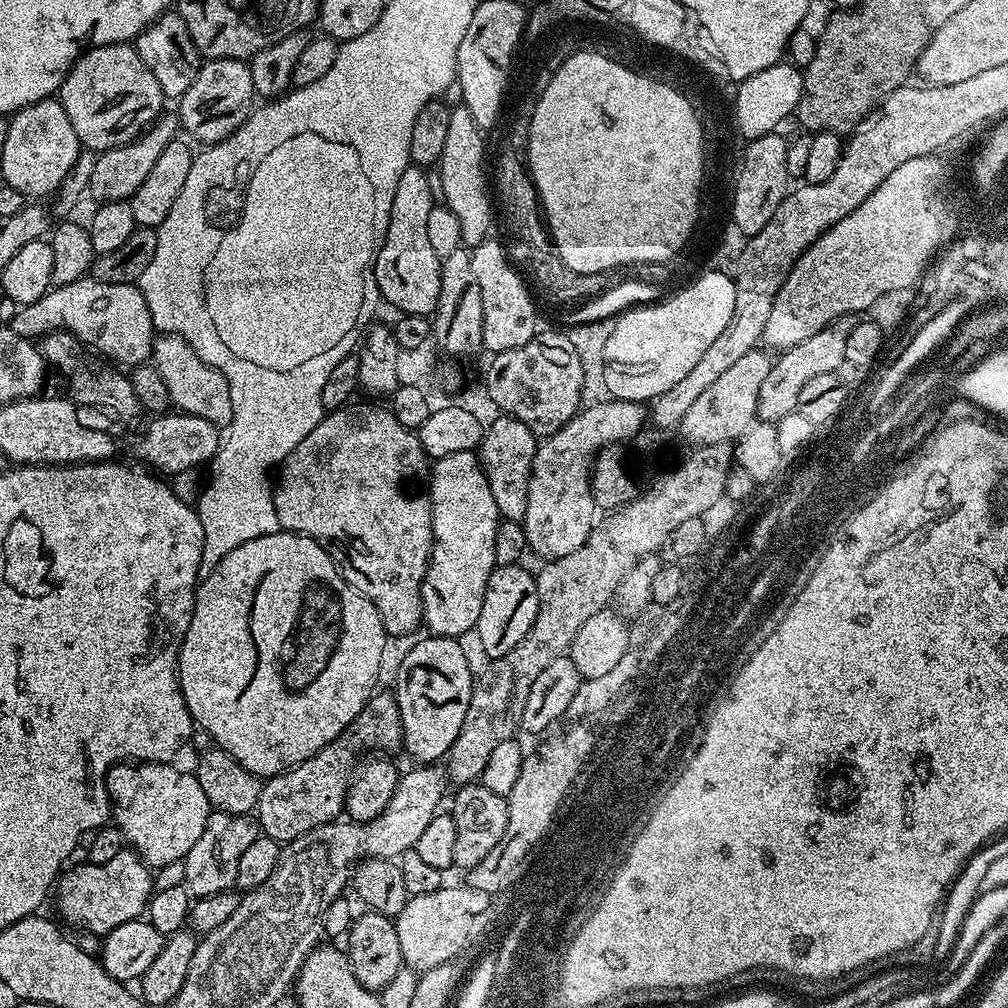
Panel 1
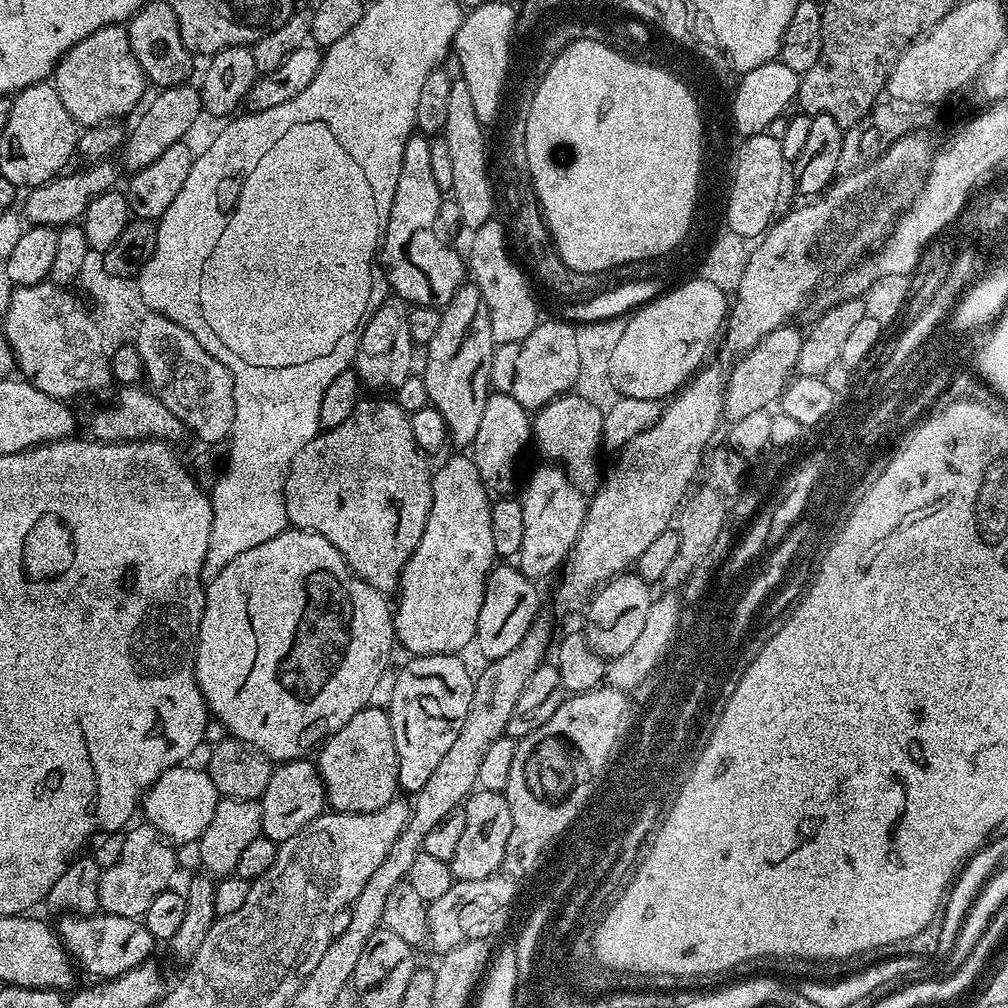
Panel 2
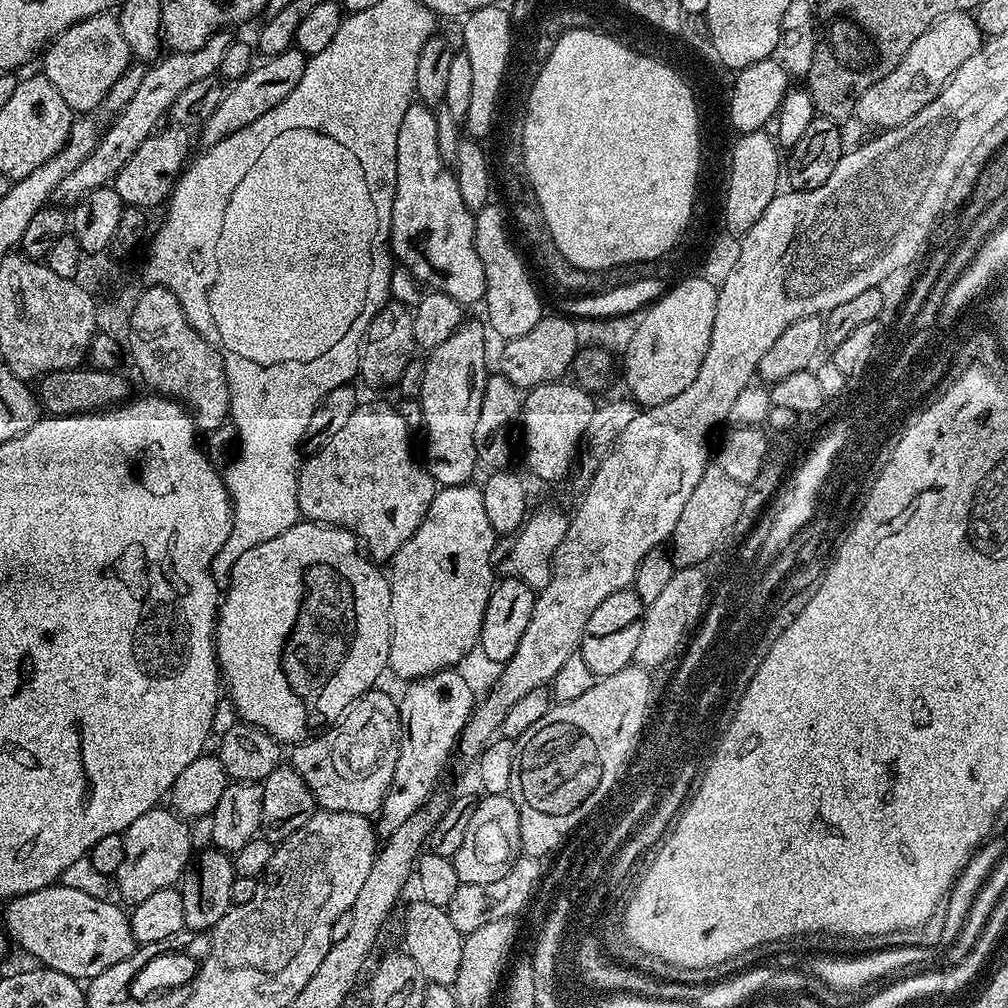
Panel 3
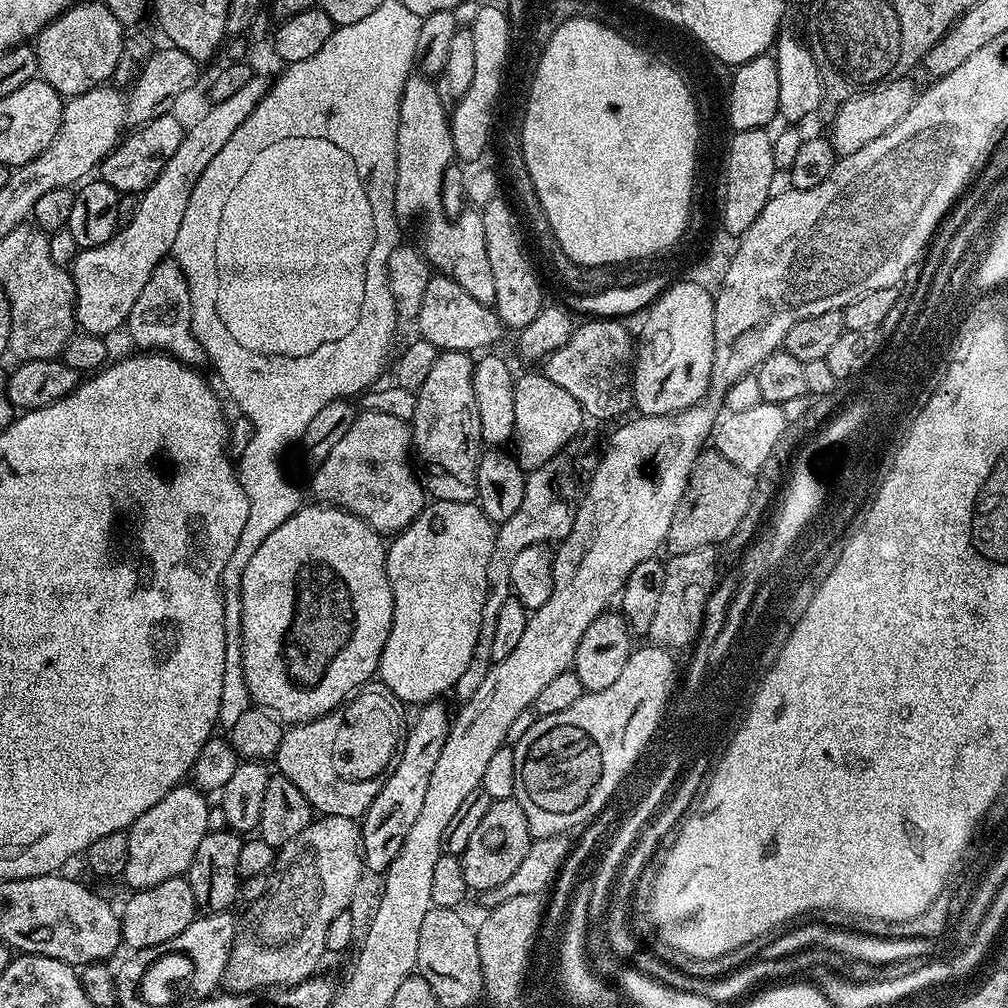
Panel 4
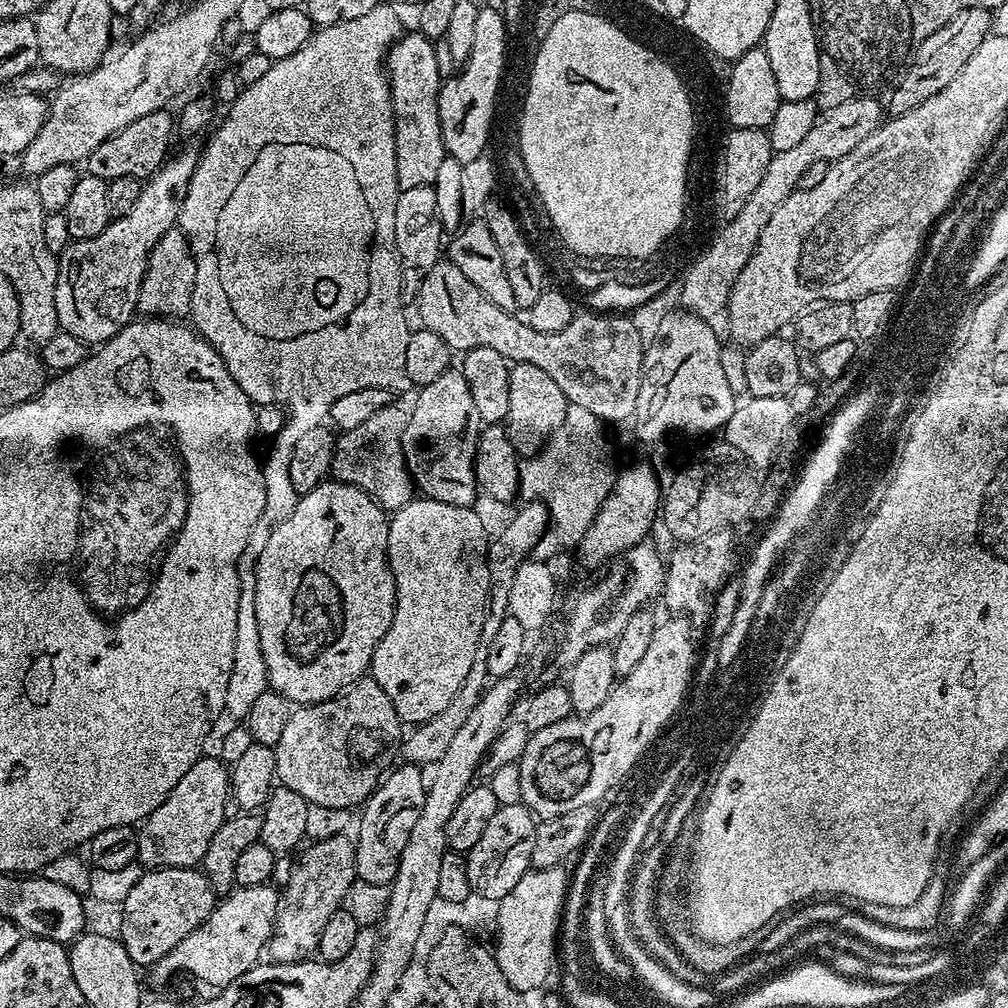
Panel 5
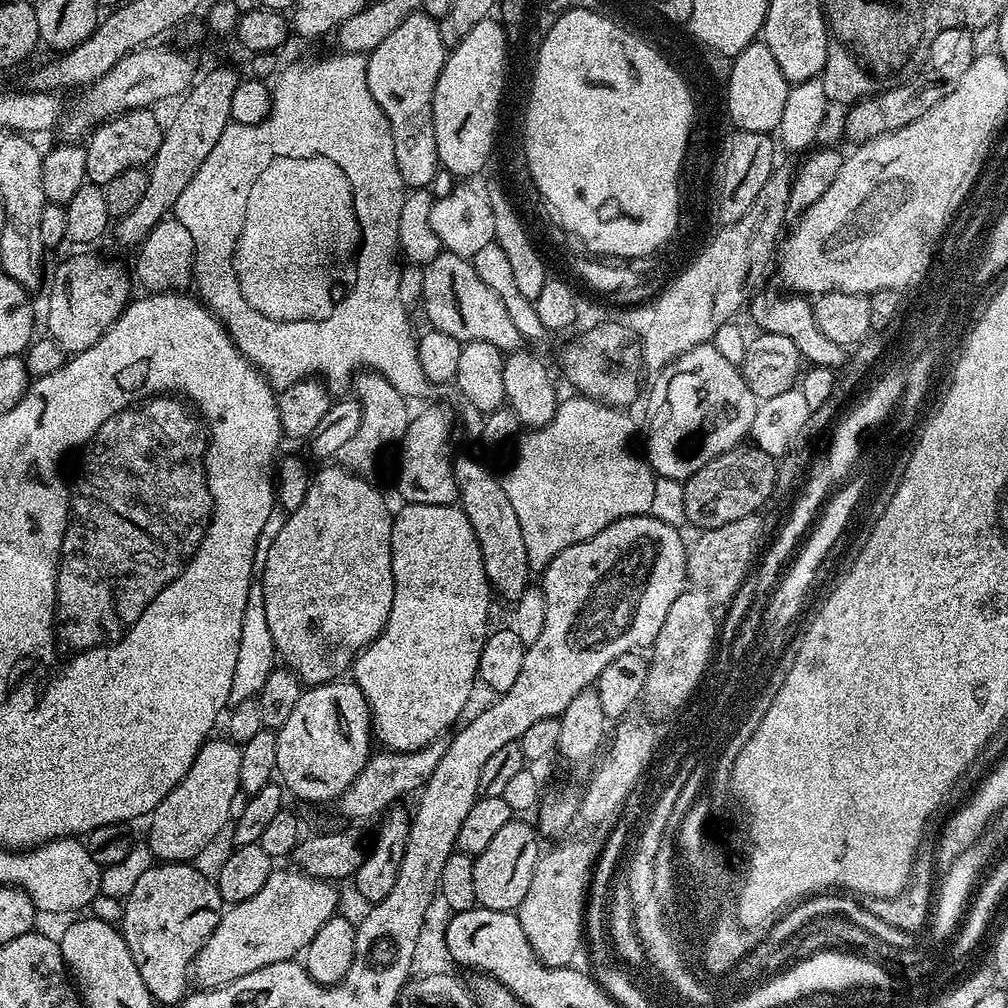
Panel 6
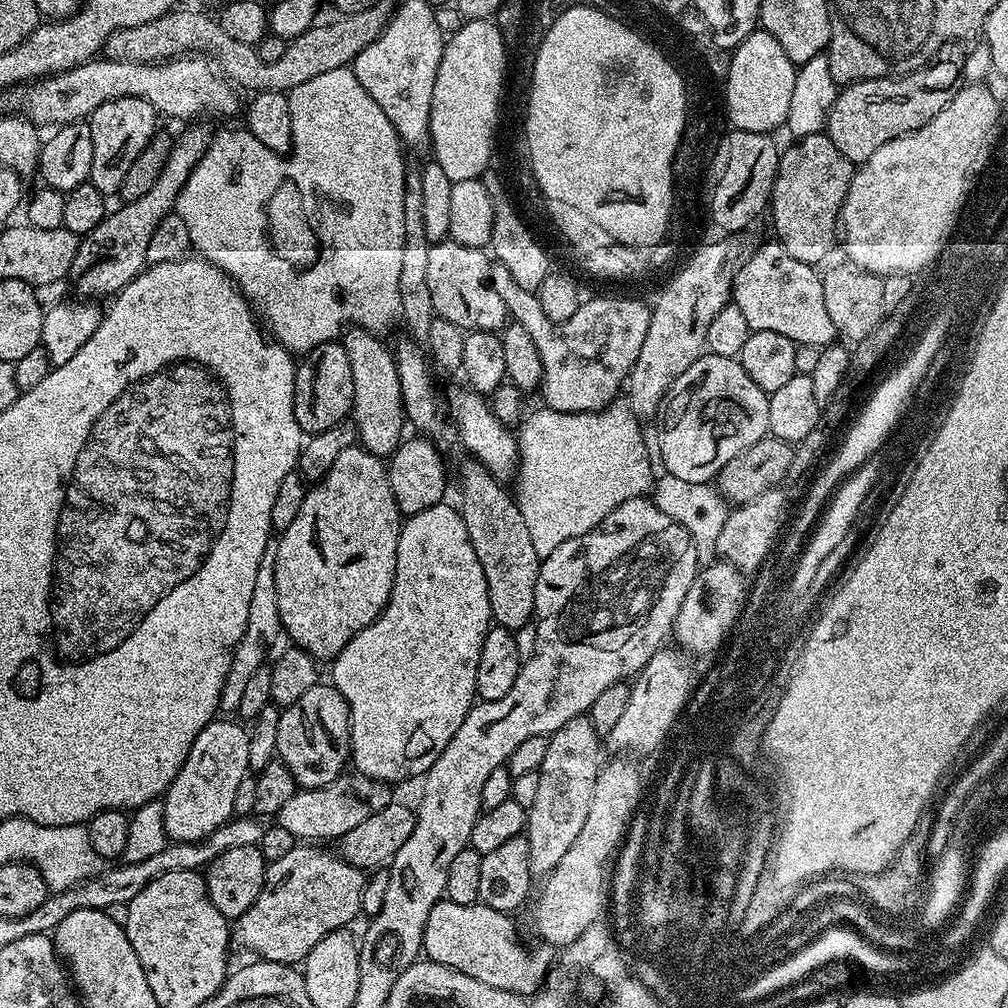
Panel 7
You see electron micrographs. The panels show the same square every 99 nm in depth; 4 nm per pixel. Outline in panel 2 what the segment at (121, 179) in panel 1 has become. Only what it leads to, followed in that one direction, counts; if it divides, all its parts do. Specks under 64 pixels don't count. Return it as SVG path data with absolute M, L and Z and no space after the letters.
M185 82L176 84L172 88L159 89L155 93L157 96L152 101L150 101L151 99L147 101L148 109L144 113L141 111L135 117L135 119L137 118L136 125L131 125L118 152L121 160L119 163L122 168L122 163L124 163L125 173L131 174L150 166L150 162L154 162L154 158L158 158L170 146L181 143L187 137L184 135L195 126L196 119L202 116L199 87L192 85L191 88L190 85L191 83Z

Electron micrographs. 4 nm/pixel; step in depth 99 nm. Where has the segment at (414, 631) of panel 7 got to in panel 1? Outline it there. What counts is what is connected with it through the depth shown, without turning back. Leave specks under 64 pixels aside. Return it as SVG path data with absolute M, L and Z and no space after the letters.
M463 452L462 454L446 454L446 458L435 461L430 468L430 495L432 497L432 555L428 557L428 569L422 582L422 610L424 618L423 627L434 636L450 636L464 638L471 633L478 622L478 614L482 614L482 598L486 598L486 582L490 578L493 568L497 567L494 558L494 534L498 534L500 525L500 511L494 503L494 494L490 494L490 482L486 482L486 474L480 469L480 458L476 452Z

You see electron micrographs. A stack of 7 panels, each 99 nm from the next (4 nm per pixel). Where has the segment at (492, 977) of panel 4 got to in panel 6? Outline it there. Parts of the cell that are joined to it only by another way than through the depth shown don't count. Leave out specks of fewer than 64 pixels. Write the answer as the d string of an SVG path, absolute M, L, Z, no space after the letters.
M568 840L565 844L550 849L549 852L547 849L536 863L530 890L526 890L526 898L522 898L518 915L522 930L528 935L528 941L532 943L533 950L546 966L583 969L589 963L585 939L585 903L597 857L596 844L594 846L588 840Z

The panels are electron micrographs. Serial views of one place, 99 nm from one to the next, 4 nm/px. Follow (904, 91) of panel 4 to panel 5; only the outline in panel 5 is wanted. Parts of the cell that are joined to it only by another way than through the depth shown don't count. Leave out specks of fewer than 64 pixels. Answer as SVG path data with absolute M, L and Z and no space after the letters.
M875 95L859 96L852 98L850 102L842 102L842 106L834 106L823 113L822 118L817 119L816 124L798 142L798 146L793 146L791 150L773 152L770 158L770 166L766 166L766 175L762 177L762 182L758 182L754 194L746 200L746 206L738 210L738 216L730 222L726 230L719 236L719 243L712 248L712 252L704 257L698 265L687 269L686 275L682 280L684 289L680 292L680 300L685 309L691 310L697 316L713 318L725 311L728 307L728 299L732 293L734 282L738 274L750 262L750 258L756 253L758 242L762 238L762 230L766 230L770 223L770 217L774 215L774 210L786 202L786 198L791 192L800 188L800 179L814 162L826 162L831 164L834 160L840 160L858 142L866 142L870 134L879 130L880 125L885 123L886 108L883 103L879 104Z

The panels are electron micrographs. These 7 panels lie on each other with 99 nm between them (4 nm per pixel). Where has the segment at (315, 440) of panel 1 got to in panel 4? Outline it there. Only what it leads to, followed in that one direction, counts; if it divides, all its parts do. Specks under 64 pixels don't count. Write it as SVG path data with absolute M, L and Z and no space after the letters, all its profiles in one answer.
M361 411L356 421L346 430L346 434L334 445L334 450L326 454L326 458L315 469L312 476L312 492L317 501L329 506L345 508L350 514L362 518L370 527L381 534L401 532L424 508L426 493L413 465L410 453L413 451L412 434L409 425L398 418L390 418L390 414Z

